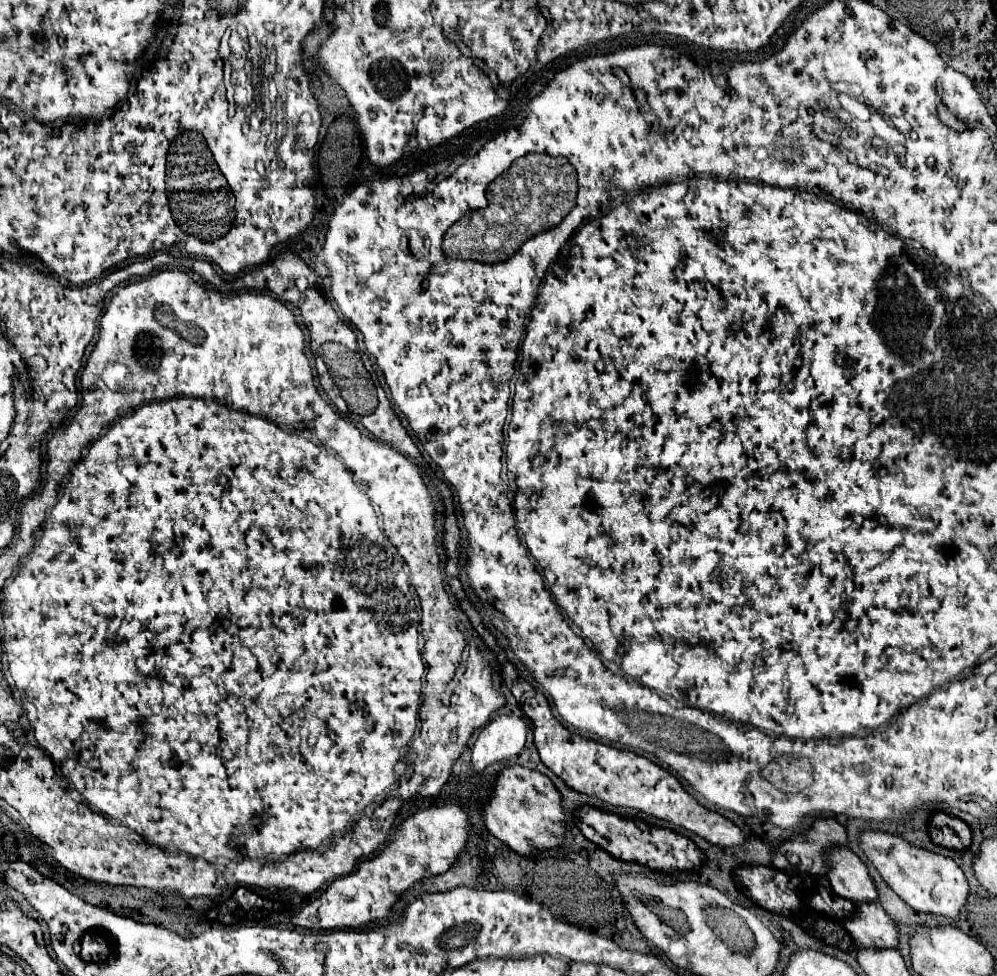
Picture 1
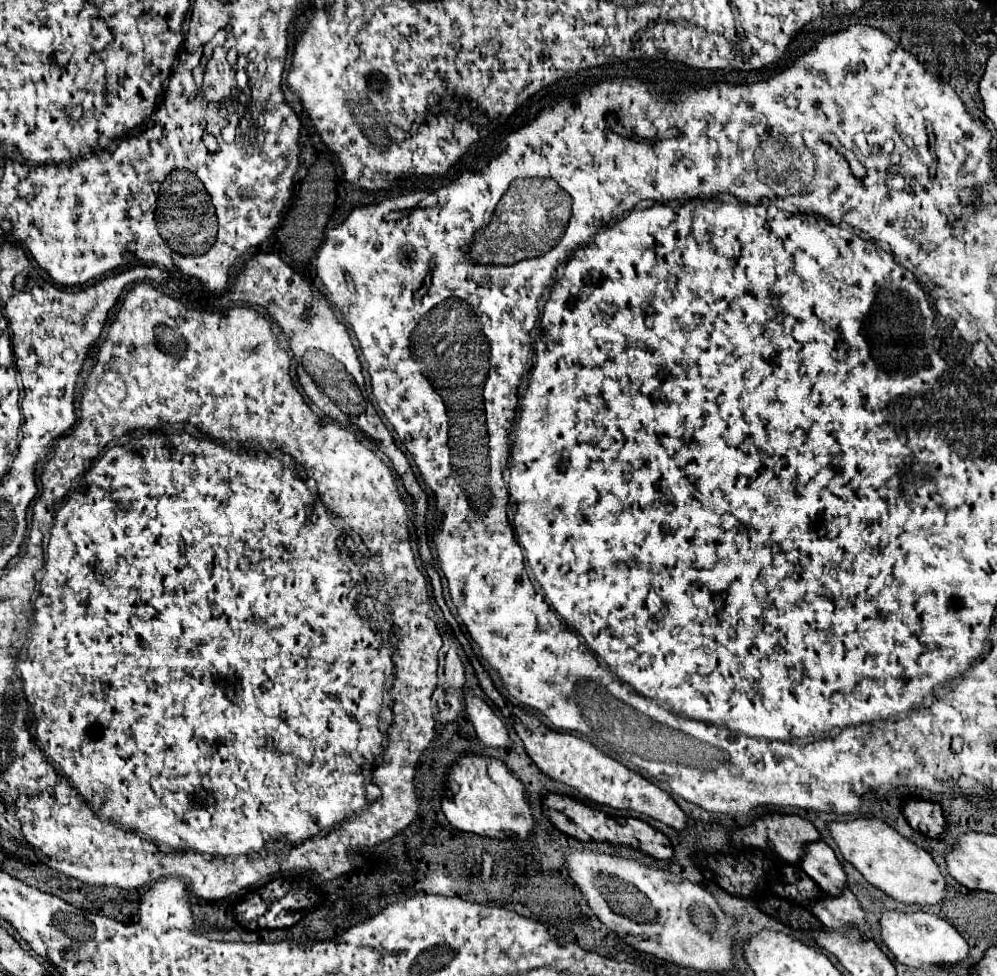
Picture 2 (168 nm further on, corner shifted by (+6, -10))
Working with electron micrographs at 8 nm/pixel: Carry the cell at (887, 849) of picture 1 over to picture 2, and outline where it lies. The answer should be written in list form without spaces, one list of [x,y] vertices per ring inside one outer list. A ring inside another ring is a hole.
[[[856,818],[850,822],[830,822],[828,830],[834,842],[838,844],[844,860],[850,862],[854,868],[858,868],[860,874],[864,874],[864,878],[870,884],[890,894],[894,900],[920,906],[932,906],[942,900],[946,882],[936,862],[930,858],[926,850],[922,850],[908,838],[900,836],[884,820]]]

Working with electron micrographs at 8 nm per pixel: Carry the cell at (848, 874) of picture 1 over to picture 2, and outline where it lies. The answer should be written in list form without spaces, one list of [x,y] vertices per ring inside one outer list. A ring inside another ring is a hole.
[[[818,840],[806,844],[804,854],[800,858],[800,866],[824,892],[834,896],[842,892],[846,884],[846,872],[838,862],[834,850],[826,842]]]

